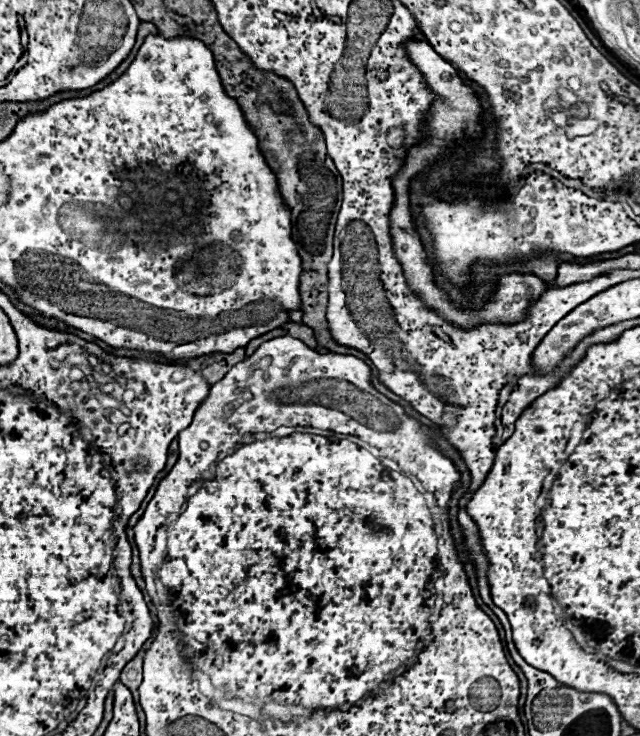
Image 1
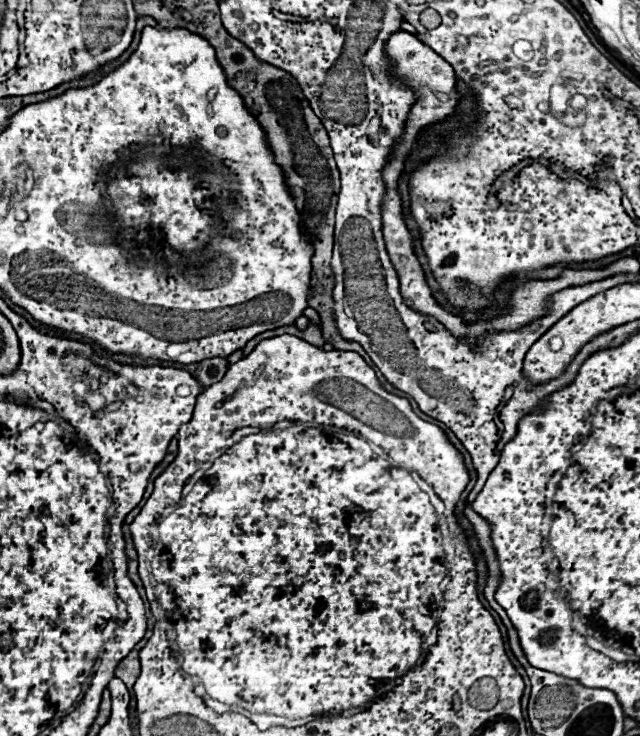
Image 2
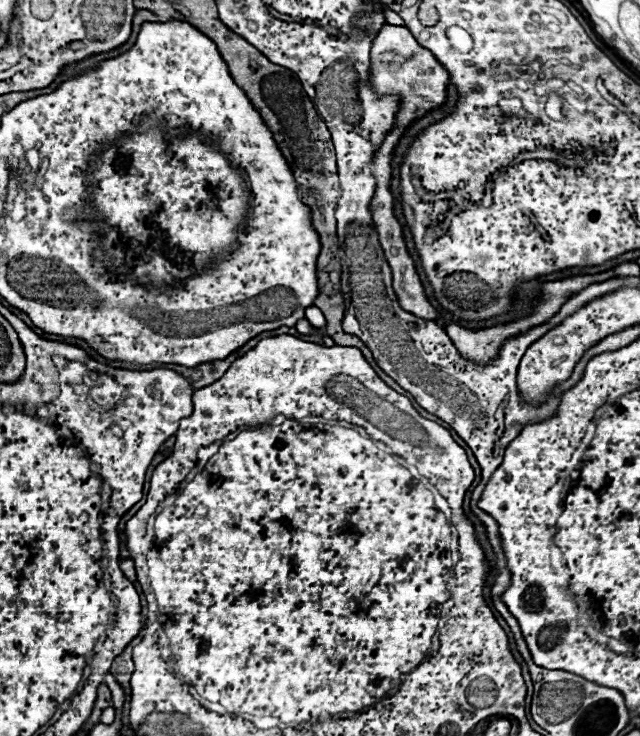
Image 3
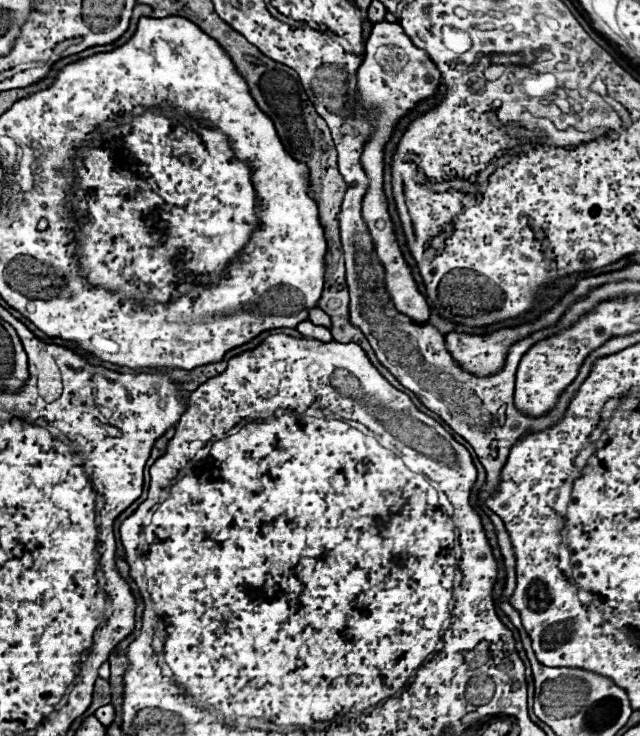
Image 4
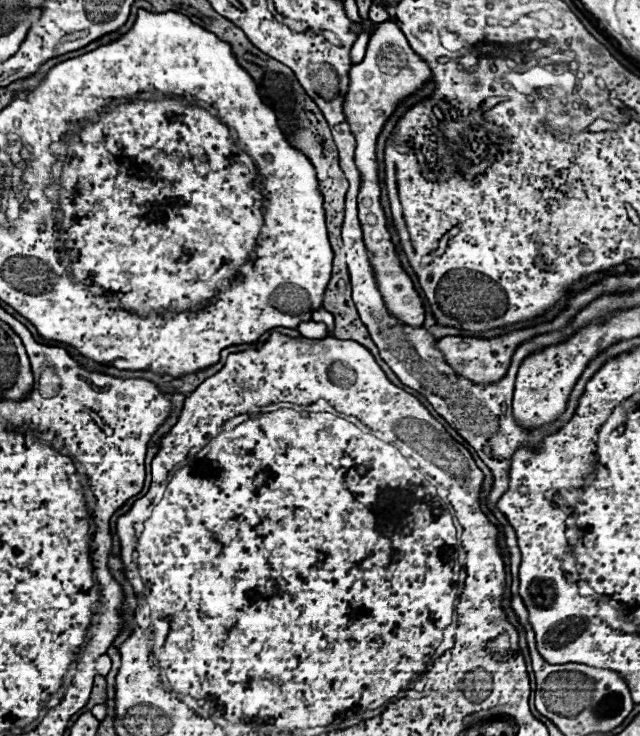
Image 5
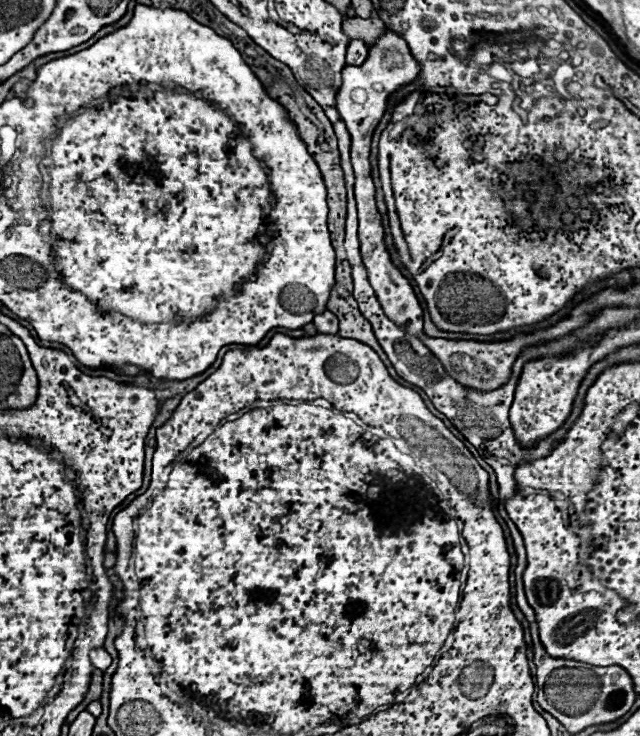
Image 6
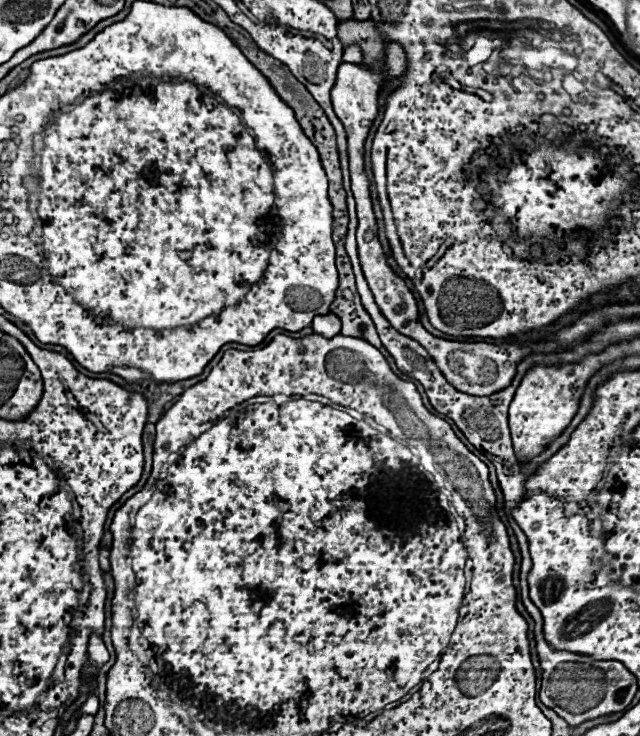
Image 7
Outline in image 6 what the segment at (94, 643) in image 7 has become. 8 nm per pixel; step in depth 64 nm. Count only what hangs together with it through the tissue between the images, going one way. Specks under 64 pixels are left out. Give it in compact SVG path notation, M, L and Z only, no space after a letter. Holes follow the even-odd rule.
M94 648L94 650L90 650L90 660L92 660L92 664L102 670L102 672L105 672L106 668L108 668L112 662L110 654L108 654L104 648Z

